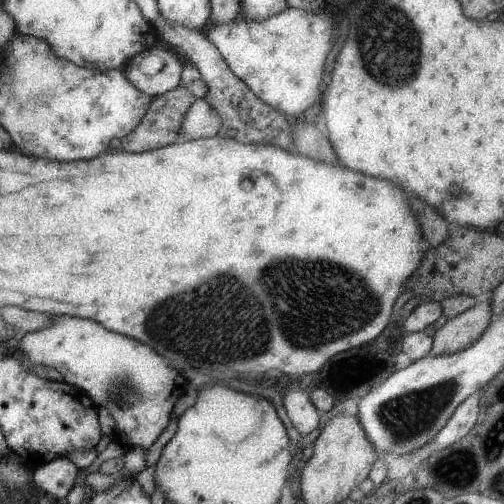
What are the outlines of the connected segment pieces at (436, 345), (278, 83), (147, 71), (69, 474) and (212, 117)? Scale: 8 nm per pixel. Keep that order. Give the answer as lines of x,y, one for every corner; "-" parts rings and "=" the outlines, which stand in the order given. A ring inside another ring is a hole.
481,297
471,308
457,314
438,328
432,336
432,346
428,356
452,354
467,348
483,334
491,321
489,299
=
288,7
263,21
246,20
241,16
227,23
211,22
209,25
206,38
221,54
231,73
266,106
293,120
301,117
302,113
321,96
323,62
333,45
336,31
329,14
319,14
319,10
309,13
=
155,46
131,58
121,70
139,92
153,97
177,88
182,68
177,51
=
58,458
33,470
31,478
47,496
61,499
74,486
78,472
79,470
68,459
=
197,99
191,108
187,108
183,122
177,130
176,142
184,142
197,138
210,138
216,135
220,126
217,114
202,99

